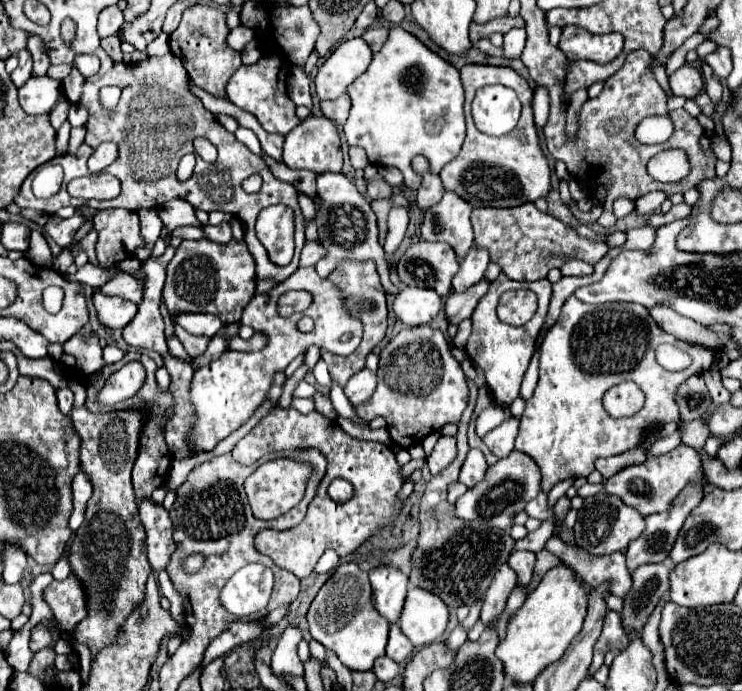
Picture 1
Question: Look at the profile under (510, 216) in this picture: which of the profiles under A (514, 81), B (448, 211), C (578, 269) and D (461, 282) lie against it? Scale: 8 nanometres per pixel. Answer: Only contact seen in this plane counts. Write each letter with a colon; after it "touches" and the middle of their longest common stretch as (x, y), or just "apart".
A: touches (505, 207)
B: touches (471, 227)
C: touches (578, 259)
D: touches (484, 249)

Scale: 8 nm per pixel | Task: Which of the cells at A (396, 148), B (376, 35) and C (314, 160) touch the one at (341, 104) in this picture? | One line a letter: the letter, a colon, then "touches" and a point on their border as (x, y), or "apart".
A: touches (349, 109)
B: apart
C: touches (329, 119)

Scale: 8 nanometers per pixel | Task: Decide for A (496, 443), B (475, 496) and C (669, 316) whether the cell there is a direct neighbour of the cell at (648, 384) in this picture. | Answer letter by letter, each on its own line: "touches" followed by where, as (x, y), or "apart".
A: touches (517, 433)
B: touches (535, 462)
C: touches (676, 336)

